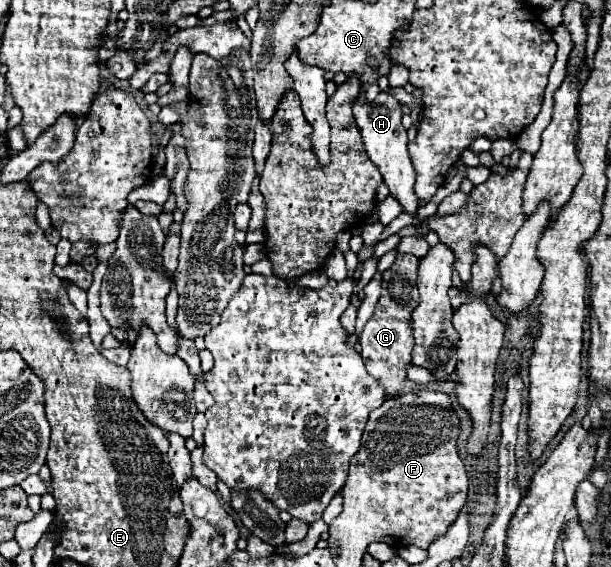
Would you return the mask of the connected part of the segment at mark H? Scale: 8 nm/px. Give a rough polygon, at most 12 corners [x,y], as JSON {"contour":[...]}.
{"contour":[[354,103],[364,149],[402,211],[416,217],[402,107]]}

